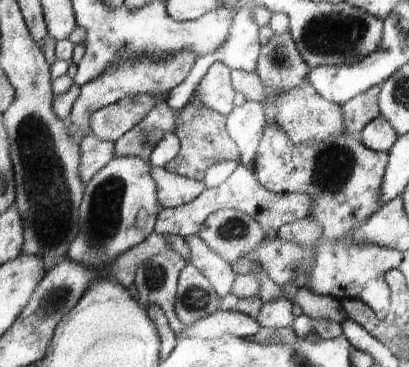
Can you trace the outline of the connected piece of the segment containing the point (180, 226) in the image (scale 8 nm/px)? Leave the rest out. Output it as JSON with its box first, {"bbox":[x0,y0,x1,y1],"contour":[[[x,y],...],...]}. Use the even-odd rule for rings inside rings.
{"bbox":[155,164,313,236],"contour":[[[239,164],[231,175],[221,185],[217,187],[205,188],[193,201],[174,208],[164,208],[158,213],[155,225],[155,233],[161,235],[176,236],[195,236],[197,235],[201,223],[206,217],[217,210],[238,209],[244,211],[259,220],[261,227],[268,232],[278,231],[285,224],[292,224],[299,219],[307,218],[311,215],[313,203],[310,203],[310,197],[305,194],[276,194],[258,182],[257,177],[252,170],[247,169],[245,165]]]}

